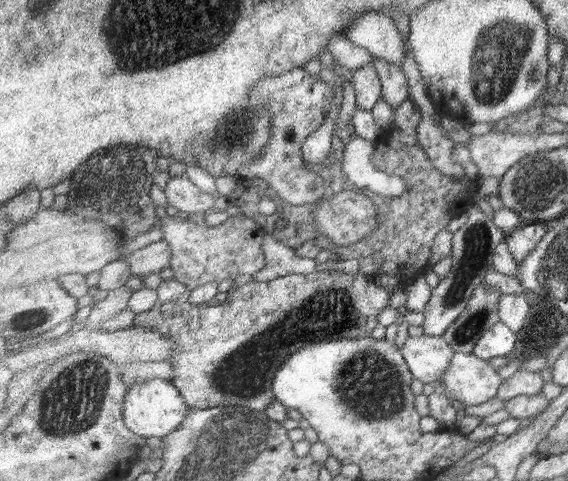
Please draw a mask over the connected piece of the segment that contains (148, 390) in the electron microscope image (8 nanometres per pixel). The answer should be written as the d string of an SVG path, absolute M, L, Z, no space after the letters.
M157 378L128 387L124 420L132 431L144 438L167 438L180 428L191 409L180 389L169 379Z

